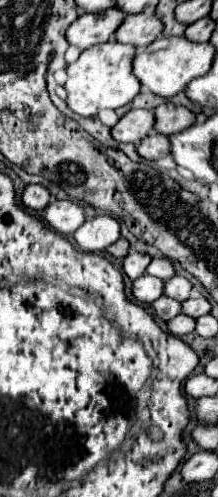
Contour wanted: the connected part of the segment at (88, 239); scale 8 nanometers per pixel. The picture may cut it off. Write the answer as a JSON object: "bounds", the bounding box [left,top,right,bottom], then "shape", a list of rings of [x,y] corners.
{"bounds":[74,214,120,252],"shape":[[[108,214],[86,220],[74,232],[76,244],[80,246],[80,250],[86,250],[86,252],[102,252],[108,246],[112,246],[118,238],[120,238],[120,224],[116,218]]]}

